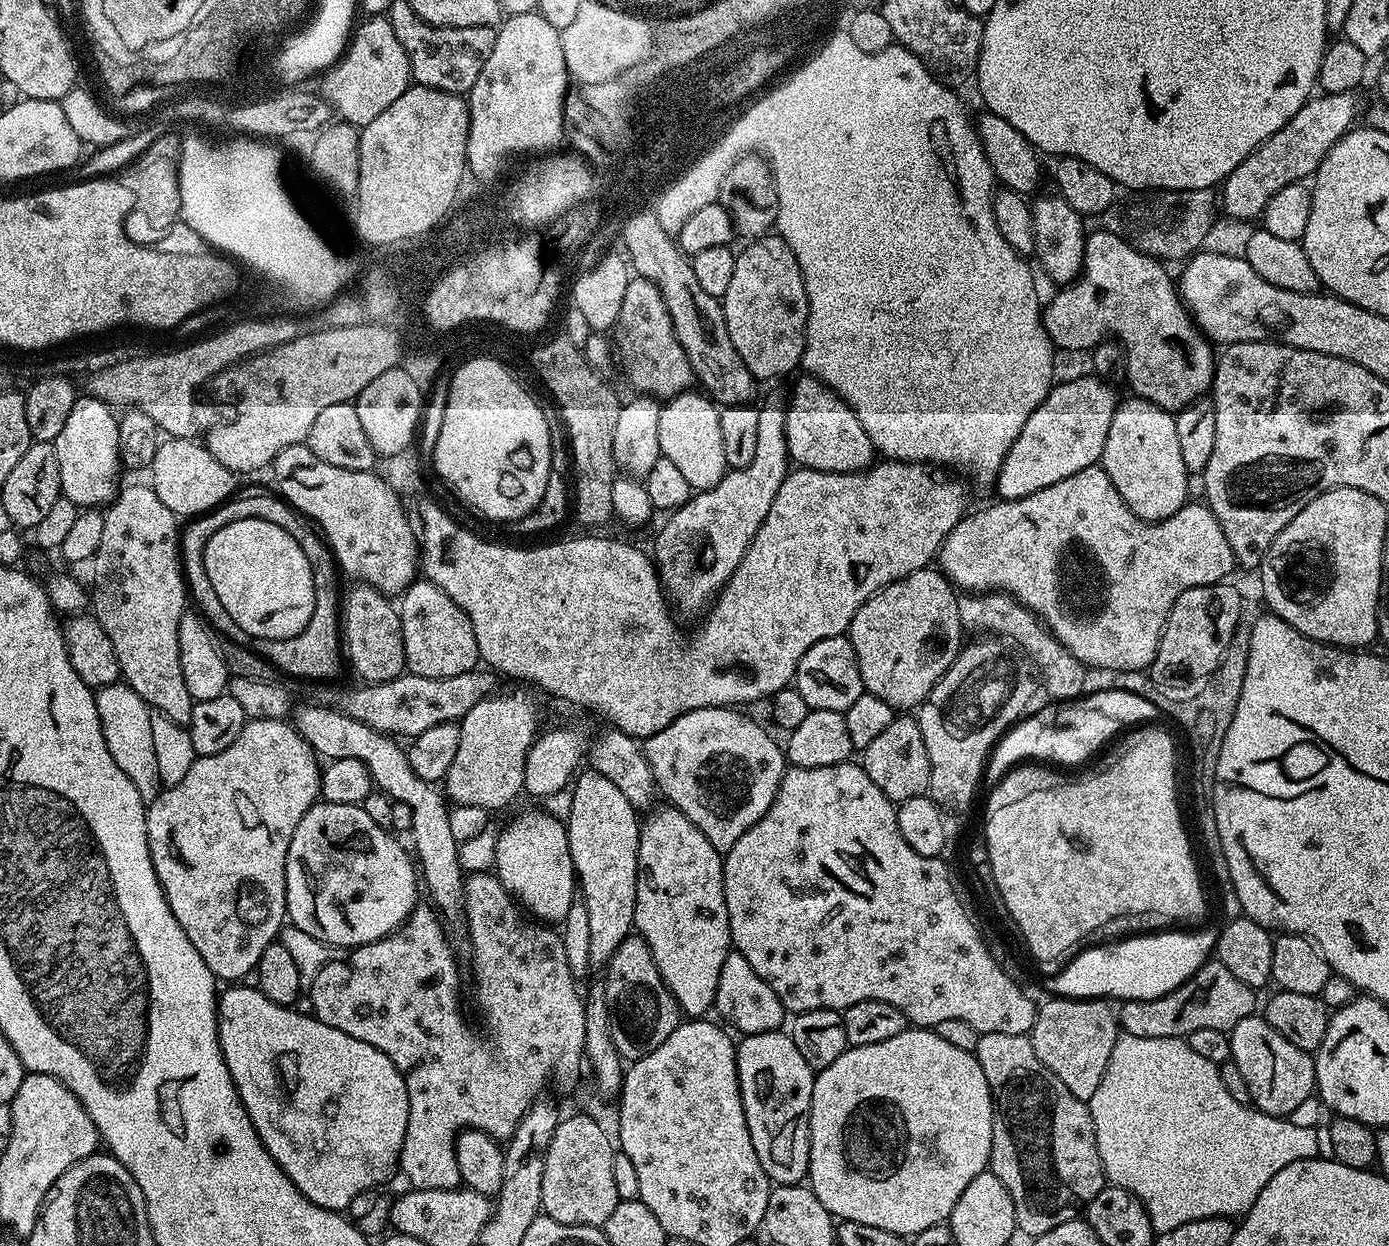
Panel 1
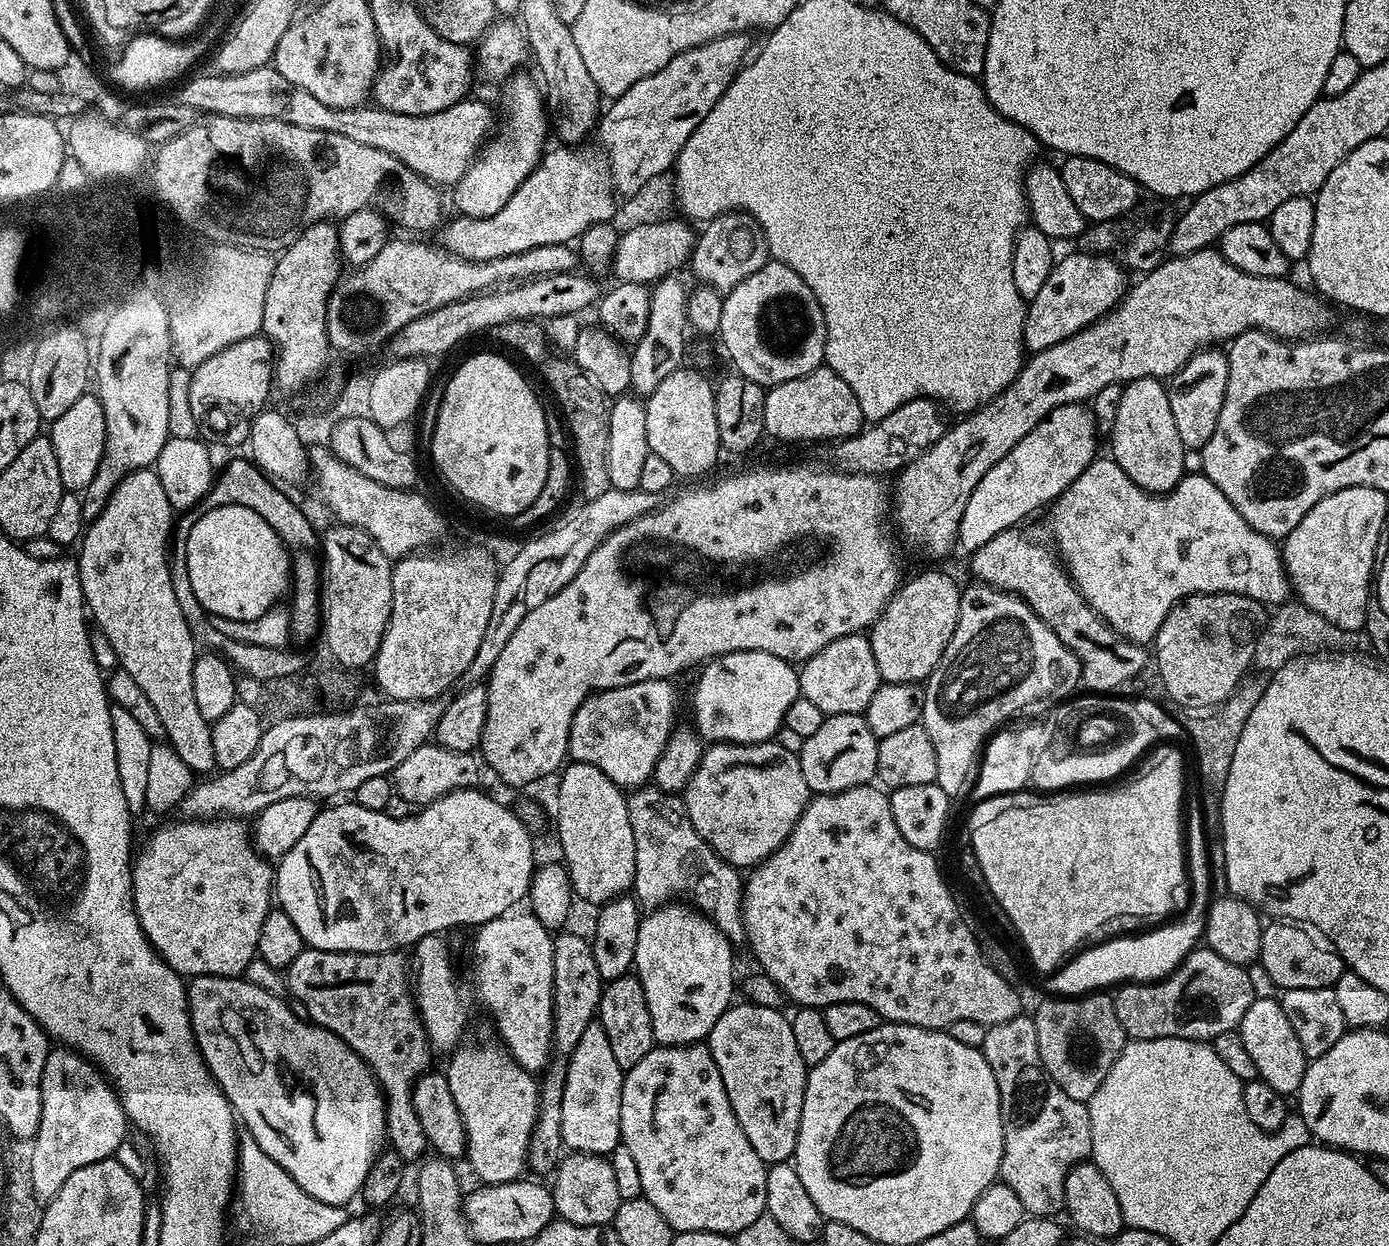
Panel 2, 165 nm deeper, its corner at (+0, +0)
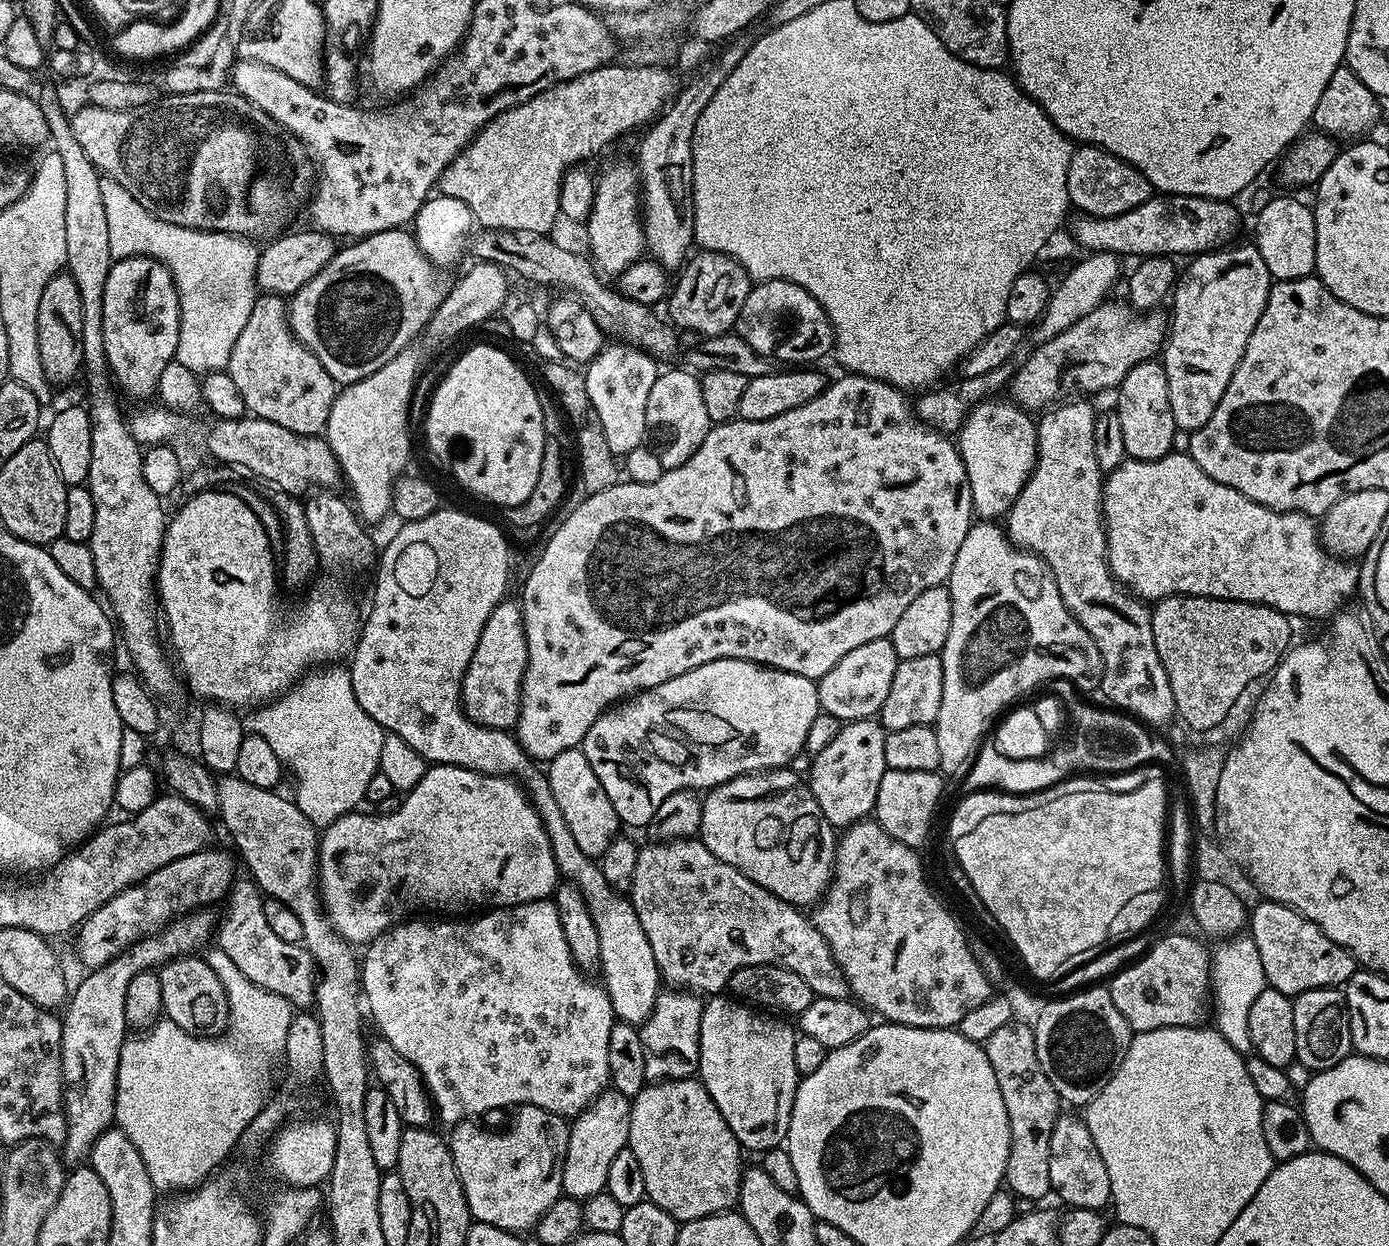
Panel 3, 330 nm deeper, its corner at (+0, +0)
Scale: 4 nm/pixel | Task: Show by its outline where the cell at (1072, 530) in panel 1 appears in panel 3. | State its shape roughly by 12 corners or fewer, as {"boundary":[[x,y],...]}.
{"boundary":[[1188,453],[1102,483],[1108,569],[1145,602],[1331,618],[1360,580],[1305,512]]}

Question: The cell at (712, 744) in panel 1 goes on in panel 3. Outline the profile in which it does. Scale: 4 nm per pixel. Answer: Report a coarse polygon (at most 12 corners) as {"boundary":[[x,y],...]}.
{"boundary":[[791,767],[707,789],[698,839],[804,910],[837,829]]}

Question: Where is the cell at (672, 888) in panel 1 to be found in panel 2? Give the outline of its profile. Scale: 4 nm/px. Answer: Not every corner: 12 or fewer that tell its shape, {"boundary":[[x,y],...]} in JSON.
{"boundary":[[687,903],[641,919],[634,972],[657,1045],[707,1041],[732,941]]}

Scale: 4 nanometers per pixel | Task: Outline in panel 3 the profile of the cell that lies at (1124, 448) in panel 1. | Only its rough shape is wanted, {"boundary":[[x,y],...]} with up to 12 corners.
{"boundary":[[1131,368],[1115,396],[1126,457],[1173,451],[1166,370]]}

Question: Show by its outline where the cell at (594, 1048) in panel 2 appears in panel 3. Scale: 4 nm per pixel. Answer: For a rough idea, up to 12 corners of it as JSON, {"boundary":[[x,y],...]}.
{"boundary":[[605,1090],[571,1121],[563,1195],[605,1191],[632,1101]]}

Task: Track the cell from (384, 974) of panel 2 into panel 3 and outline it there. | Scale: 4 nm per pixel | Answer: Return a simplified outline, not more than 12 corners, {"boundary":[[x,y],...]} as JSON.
{"boundary":[[237,879],[214,940],[262,990],[313,1007],[318,973],[282,942],[251,879]]}

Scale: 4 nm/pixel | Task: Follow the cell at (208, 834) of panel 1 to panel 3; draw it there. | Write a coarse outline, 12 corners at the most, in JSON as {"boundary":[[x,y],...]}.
{"boundary":[[208,910],[130,945],[75,985],[62,1014],[69,1165],[116,1118],[126,990],[203,949]]}

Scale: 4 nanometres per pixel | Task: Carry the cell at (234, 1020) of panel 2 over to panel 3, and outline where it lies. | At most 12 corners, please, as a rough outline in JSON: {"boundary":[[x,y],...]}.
{"boundary":[[200,954],[158,968],[162,1012],[192,1036],[228,1026],[226,990]]}

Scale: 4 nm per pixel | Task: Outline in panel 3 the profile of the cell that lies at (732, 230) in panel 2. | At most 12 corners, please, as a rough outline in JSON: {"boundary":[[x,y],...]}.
{"boundary":[[721,252],[675,277],[667,319],[702,338],[731,333],[754,287]]}

